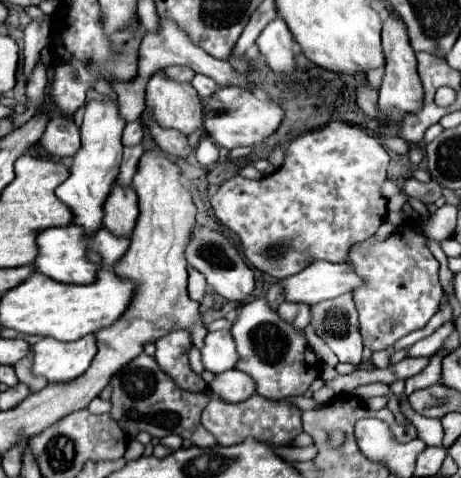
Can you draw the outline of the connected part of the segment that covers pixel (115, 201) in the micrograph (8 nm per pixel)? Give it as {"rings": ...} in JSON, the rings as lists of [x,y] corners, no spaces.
{"rings":[[[114,183],[104,203],[104,227],[116,237],[130,237],[138,219],[138,195],[134,189],[122,189]]]}

